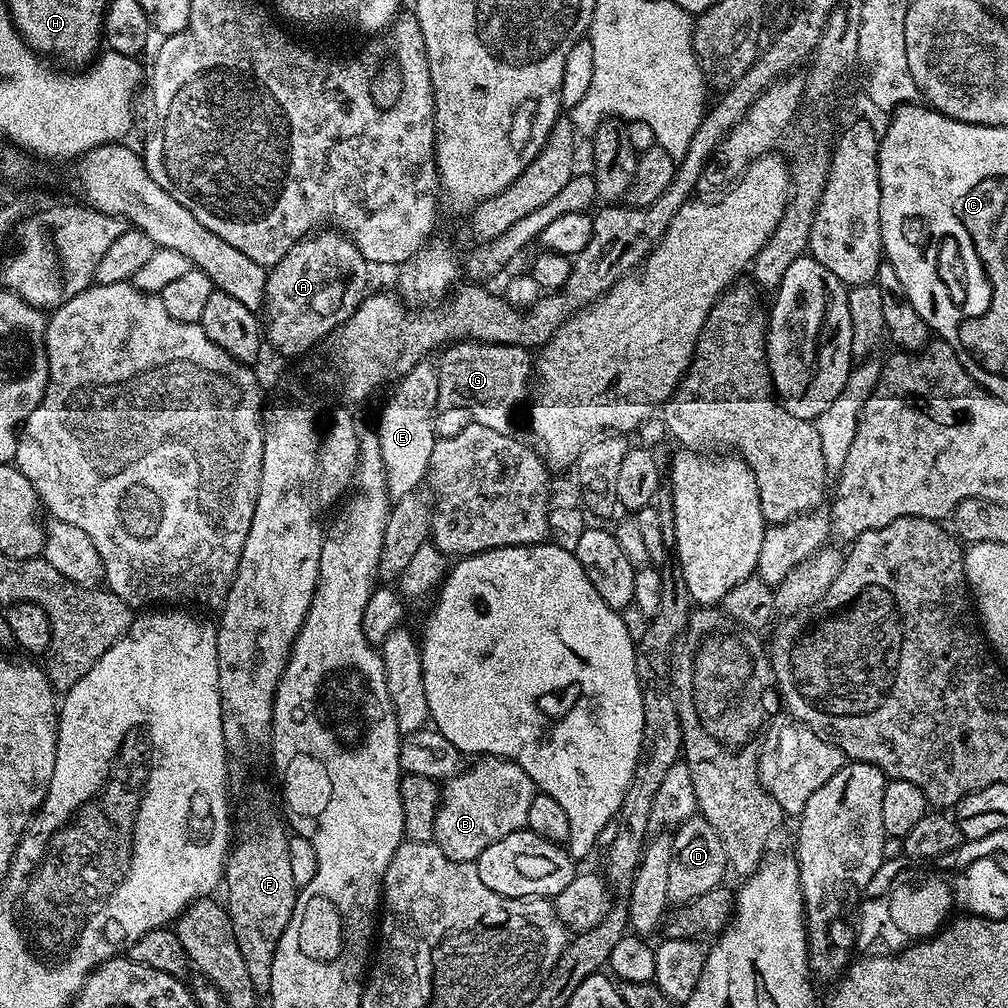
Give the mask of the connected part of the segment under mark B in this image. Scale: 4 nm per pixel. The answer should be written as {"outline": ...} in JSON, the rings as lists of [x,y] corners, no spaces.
{"outline":[[[481,755],[443,785],[442,803],[436,815],[434,843],[451,860],[474,862],[498,838],[527,829],[530,802],[538,794],[536,783],[512,760]]]}

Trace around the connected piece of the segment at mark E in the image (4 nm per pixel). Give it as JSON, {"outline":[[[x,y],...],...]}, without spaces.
{"outline":[[[423,359],[403,375],[385,402],[376,433],[382,452],[383,469],[386,470],[387,490],[391,499],[415,492],[427,477],[430,454],[437,442],[434,430],[434,409],[437,407],[437,367],[429,359]]]}

